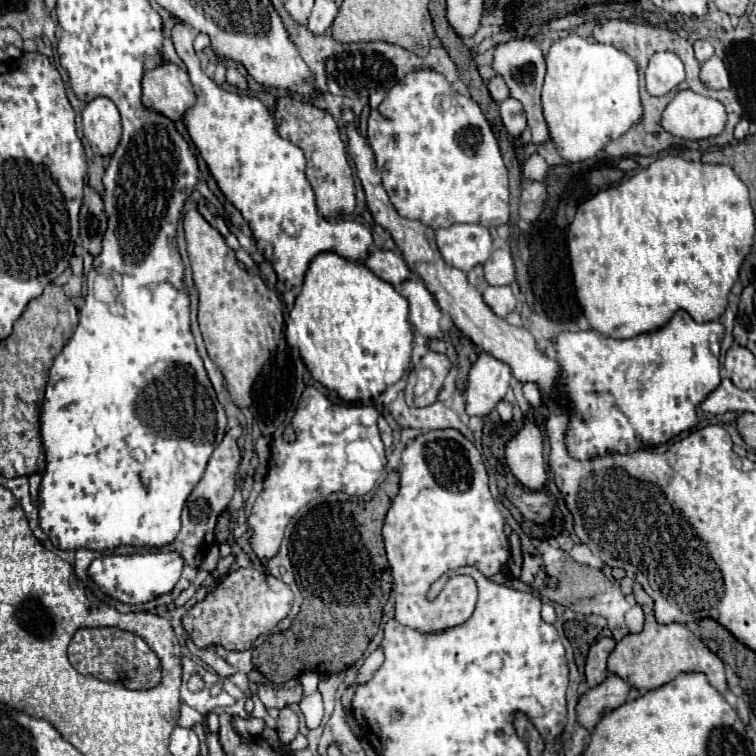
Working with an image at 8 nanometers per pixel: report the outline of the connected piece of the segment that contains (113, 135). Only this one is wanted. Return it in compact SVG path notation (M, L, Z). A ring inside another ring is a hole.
M95 98L83 110L83 134L95 154L109 156L121 140L121 116L109 98Z

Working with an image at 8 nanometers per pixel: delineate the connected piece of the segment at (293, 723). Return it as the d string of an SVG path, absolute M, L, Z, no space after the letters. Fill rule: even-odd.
M281 708L279 710L279 720L277 720L277 734L279 740L287 746L299 732L299 718L291 708Z

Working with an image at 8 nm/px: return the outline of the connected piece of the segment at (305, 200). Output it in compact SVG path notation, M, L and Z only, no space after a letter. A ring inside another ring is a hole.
M181 20L175 22L171 30L171 40L173 46L179 54L179 58L185 62L189 78L195 88L195 104L185 112L183 122L187 126L187 132L197 146L199 154L207 162L213 178L217 180L217 186L225 194L225 198L243 214L247 220L253 240L257 244L257 250L271 262L271 266L277 272L277 278L287 284L287 288L297 288L303 284L305 272L311 264L311 260L321 254L321 252L335 252L341 258L347 258L351 262L363 262L369 254L369 248L373 244L371 232L357 222L341 222L341 224L331 224L323 216L319 216L317 206L315 206L315 194L311 184L305 178L305 156L301 148L293 146L289 140L281 138L275 130L273 116L267 112L267 108L259 102L259 98L249 96L249 94L237 94L237 92L227 92L219 84L215 84L207 74L201 70L199 60L193 50L193 40L195 32Z

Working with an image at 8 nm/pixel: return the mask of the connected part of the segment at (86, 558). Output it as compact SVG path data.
M77 550L77 554L75 554L75 574L85 584L93 584L93 580L87 574L87 568L97 556L99 556L99 552L95 552L95 550Z

